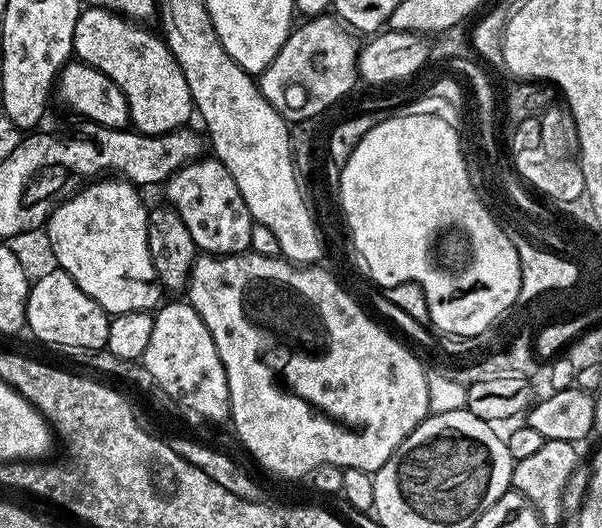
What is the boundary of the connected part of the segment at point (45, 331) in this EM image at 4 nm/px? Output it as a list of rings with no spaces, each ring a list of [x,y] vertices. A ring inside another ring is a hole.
[[[62,270],[47,272],[39,281],[31,284],[31,293],[27,295],[26,327],[43,344],[56,344],[59,348],[99,348],[106,349],[107,335],[111,325],[109,313],[69,274]]]

